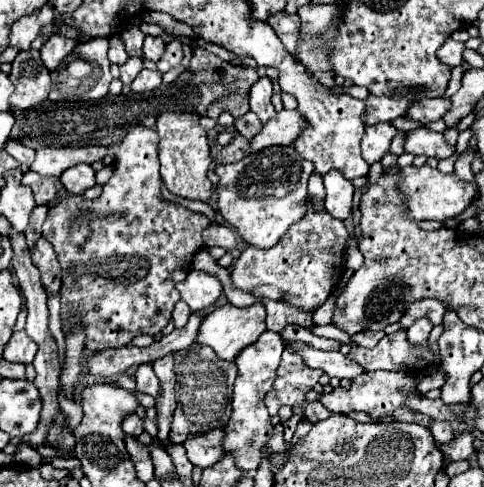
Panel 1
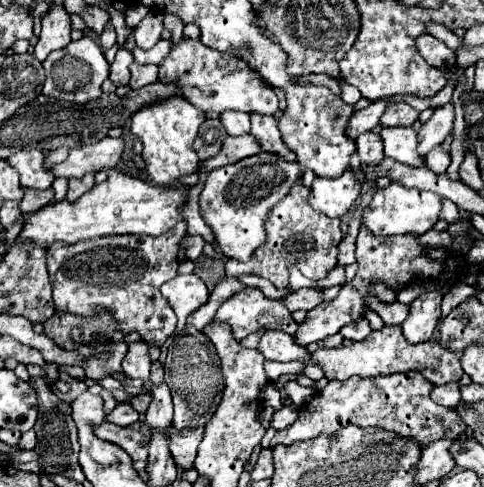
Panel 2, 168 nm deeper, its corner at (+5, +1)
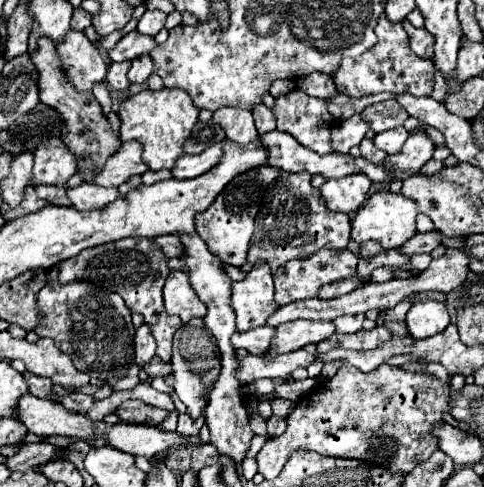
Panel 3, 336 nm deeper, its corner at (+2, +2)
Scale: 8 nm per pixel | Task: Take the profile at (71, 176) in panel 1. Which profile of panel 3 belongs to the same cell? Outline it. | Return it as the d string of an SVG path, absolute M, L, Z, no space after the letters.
M83 183L75 189L67 189L67 197L71 199L77 211L89 211L89 209L101 209L113 203L117 199L117 189L105 189L101 185Z

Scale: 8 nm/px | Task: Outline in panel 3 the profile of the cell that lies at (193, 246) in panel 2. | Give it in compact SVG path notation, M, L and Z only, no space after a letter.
M161 235L161 237L155 237L153 241L161 247L161 251L167 257L181 257L183 255L183 245L179 241L179 235Z

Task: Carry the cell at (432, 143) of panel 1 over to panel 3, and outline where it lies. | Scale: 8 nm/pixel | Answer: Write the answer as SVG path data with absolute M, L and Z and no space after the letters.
M397 127L397 129L389 129L389 131L383 131L383 133L377 133L373 143L385 151L387 155L395 155L401 151L405 139L409 137L409 133L403 129L403 127Z

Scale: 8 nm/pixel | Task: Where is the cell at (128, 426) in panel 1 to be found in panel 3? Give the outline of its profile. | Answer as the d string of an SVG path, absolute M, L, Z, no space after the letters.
M125 401L121 403L121 407L117 409L117 415L121 421L133 421L133 423L141 423L145 419L151 419L153 423L161 423L163 419L167 419L169 411L163 409L155 409L151 405L145 405L143 401Z

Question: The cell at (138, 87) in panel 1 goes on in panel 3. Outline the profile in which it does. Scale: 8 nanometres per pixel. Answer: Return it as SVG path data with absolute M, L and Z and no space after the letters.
M141 55L133 59L133 65L129 69L129 81L131 83L145 83L149 75L153 73L153 61L149 55Z

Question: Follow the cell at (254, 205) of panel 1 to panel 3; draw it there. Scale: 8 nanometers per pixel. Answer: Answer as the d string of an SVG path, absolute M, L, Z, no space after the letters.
M259 167L259 169L251 169L239 177L235 177L213 201L213 205L209 209L205 209L203 213L197 215L197 233L199 237L207 243L209 251L225 265L233 265L233 267L241 267L245 263L247 257L247 247L249 247L249 239L253 235L253 221L255 215L259 211L259 199L261 193L269 187L269 183L279 175L277 167Z

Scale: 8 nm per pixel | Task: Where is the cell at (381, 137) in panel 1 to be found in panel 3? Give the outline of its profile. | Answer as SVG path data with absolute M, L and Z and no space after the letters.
M363 139L361 145L359 145L359 149L361 149L361 157L367 159L369 163L375 163L375 165L381 163L381 161L387 157L387 153L381 151L381 149L377 149L371 139Z

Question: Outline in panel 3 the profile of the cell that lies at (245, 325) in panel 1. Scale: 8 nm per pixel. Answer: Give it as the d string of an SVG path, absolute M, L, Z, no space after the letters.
M257 263L243 281L233 283L231 305L237 315L237 331L249 331L267 323L279 307L273 299L273 277L269 265Z

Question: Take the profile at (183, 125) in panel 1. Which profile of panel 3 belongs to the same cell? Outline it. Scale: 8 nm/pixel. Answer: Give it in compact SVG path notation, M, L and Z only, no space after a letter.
M163 87L159 91L143 91L129 95L119 105L119 139L139 141L143 145L143 161L149 169L173 169L175 161L183 155L183 143L191 135L193 125L197 123L199 109L191 103L191 97L181 89Z

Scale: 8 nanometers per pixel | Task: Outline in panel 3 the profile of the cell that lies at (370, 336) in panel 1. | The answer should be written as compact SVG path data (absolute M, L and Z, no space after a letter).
M341 315L333 323L337 333L357 333L363 329L363 321L365 321L365 315Z

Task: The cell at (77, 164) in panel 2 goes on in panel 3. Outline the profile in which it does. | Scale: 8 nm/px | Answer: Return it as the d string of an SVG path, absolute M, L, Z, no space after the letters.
M129 141L123 143L121 149L109 157L105 169L99 175L93 175L93 163L89 161L81 161L79 163L79 171L85 175L87 183L97 183L103 187L119 187L123 183L127 183L131 177L135 175L143 175L149 167L143 163L141 159L141 145L137 145L137 141Z

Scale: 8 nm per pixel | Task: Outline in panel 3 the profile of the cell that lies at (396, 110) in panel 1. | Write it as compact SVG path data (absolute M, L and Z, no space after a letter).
M353 115L349 119L339 121L331 133L333 151L335 153L349 153L349 149L353 145L359 145L363 141L367 131L369 131L369 125L361 119L361 115Z

